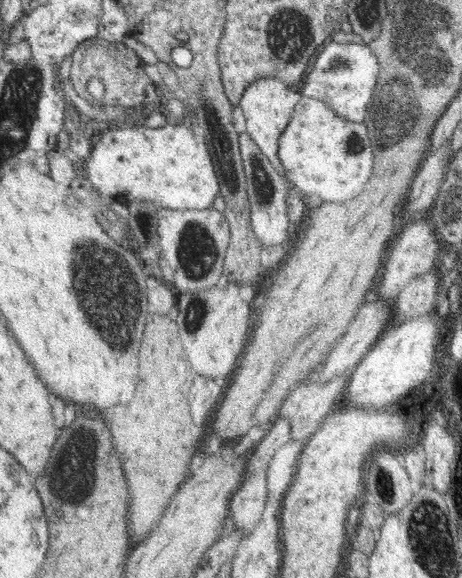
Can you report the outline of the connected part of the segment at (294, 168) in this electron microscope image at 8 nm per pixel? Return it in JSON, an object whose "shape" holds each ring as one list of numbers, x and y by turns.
{"shape":[[302,95,290,123,286,125,279,139,279,160,285,171,284,177,302,193,318,195,324,201,334,201,346,195,351,197,361,193,373,177,374,154,368,135,365,122,346,120,338,116,326,102]]}

